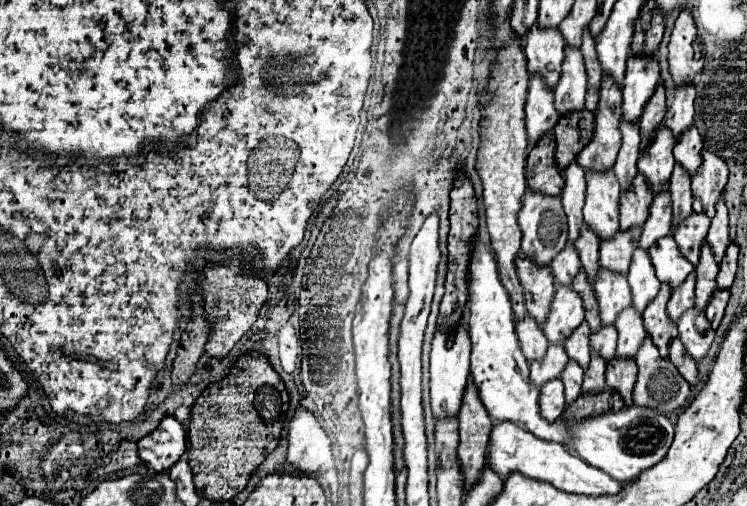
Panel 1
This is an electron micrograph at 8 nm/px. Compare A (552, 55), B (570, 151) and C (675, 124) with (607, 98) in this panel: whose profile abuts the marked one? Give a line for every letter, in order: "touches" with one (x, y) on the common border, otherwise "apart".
A: apart
B: touches (590, 138)
C: apart

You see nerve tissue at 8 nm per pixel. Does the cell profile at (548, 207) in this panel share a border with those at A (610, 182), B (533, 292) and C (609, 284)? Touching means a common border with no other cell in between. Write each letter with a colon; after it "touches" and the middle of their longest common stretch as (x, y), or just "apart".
A: apart
B: touches (533, 259)
C: apart

